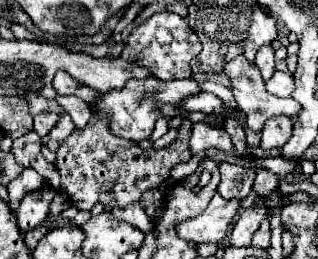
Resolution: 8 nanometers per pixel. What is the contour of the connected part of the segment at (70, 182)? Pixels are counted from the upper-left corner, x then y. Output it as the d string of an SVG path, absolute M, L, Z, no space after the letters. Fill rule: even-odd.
M92 116L84 128L76 128L56 152L56 168L62 176L62 190L68 192L74 206L80 210L92 210L94 204L104 204L106 208L126 208L140 200L142 192L156 188L168 180L170 170L176 164L184 164L192 158L188 148L190 122L184 120L180 134L174 144L162 150L142 150L130 140L110 134L106 118ZM68 150L68 152L66 152Z

